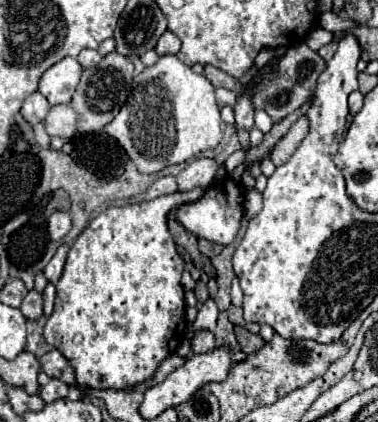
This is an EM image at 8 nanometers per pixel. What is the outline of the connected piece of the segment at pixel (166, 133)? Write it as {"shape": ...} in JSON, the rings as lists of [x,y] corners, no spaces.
{"shape":[[[171,54],[161,56],[155,66],[133,78],[131,96],[103,130],[125,148],[141,174],[155,174],[171,164],[187,162],[205,150],[213,150],[223,138],[213,84]]]}

